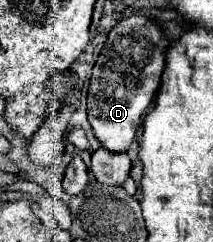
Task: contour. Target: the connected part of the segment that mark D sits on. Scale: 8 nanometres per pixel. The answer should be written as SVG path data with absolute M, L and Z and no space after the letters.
M143 16L125 18L111 28L109 38L93 66L93 76L91 76L89 94L87 94L87 118L95 132L95 138L99 140L101 146L105 146L105 150L113 150L115 154L121 154L121 152L127 152L129 144L135 140L137 126L141 124L141 116L151 106L161 86L167 46L169 46L169 40L165 40L165 36L161 34L161 28Z

